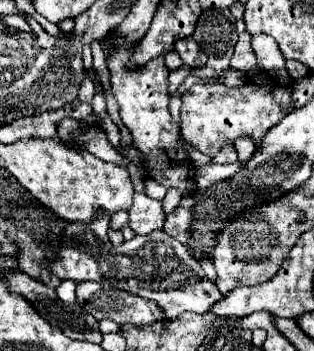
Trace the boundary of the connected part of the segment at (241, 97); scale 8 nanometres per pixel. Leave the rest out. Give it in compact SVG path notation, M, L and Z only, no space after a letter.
M274 78L266 82L248 80L242 86L230 88L226 84L194 84L182 96L182 110L180 110L180 132L182 138L198 148L202 154L214 158L220 148L228 142L234 142L240 136L250 136L260 148L264 134L278 124L288 112L294 110L292 104L292 84L284 86Z

